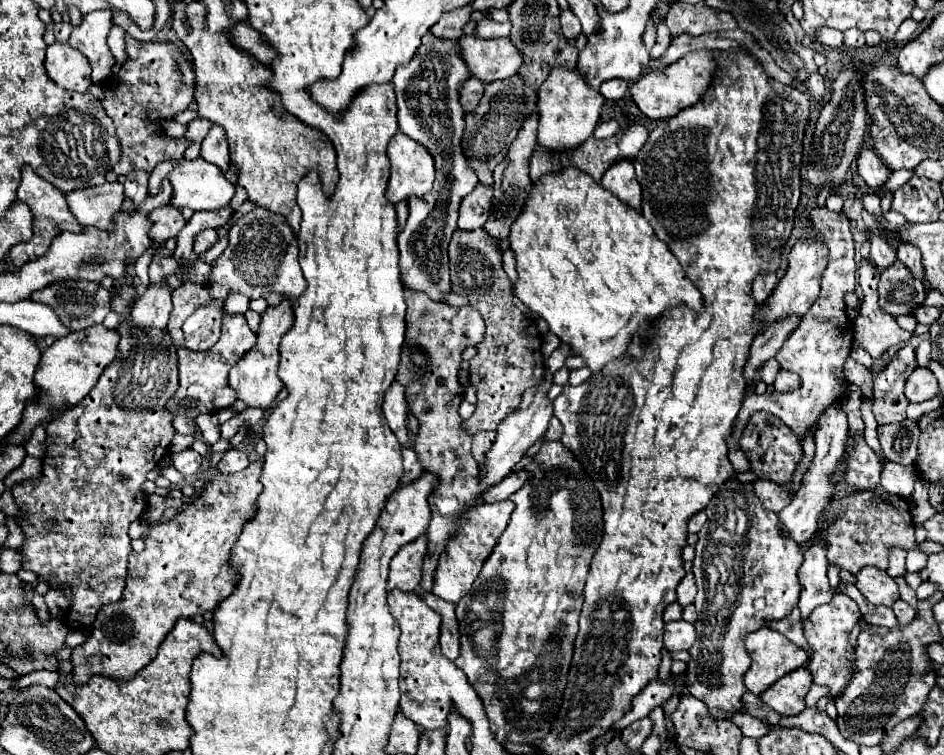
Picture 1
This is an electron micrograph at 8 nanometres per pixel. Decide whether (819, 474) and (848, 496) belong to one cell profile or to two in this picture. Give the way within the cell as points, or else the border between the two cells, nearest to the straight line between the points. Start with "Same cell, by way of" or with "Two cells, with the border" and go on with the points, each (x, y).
Two cells, with the border (822, 516), (822, 511), (824, 511), (826, 507), (829, 506), (830, 501), (833, 499), (834, 489), (832, 482), (833, 478), (835, 477)

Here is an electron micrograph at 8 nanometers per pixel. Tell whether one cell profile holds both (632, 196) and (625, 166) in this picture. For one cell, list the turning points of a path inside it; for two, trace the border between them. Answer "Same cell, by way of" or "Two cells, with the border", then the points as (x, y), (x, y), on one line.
Same cell, by way of (622, 191)

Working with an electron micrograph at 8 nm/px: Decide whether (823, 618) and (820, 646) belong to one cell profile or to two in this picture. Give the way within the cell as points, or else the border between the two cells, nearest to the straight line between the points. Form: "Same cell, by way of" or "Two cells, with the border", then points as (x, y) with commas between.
Same cell, by way of (823, 632)

